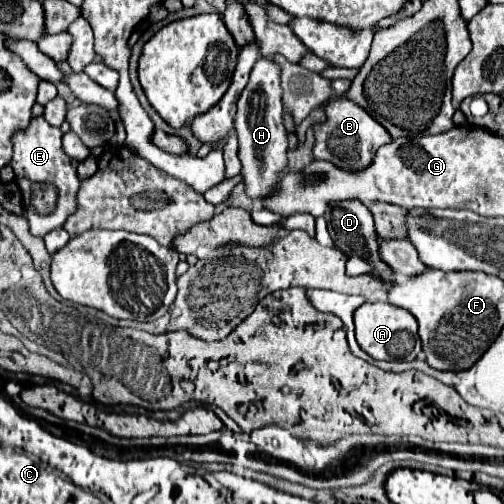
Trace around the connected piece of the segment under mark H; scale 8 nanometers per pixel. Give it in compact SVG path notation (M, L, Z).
M259 58L251 70L251 78L245 90L241 92L237 100L237 116L235 116L235 130L239 136L239 158L243 162L241 174L245 178L247 194L253 198L267 196L269 188L273 188L279 180L277 174L287 164L287 132L283 126L283 112L285 112L285 106L283 106L283 96L281 96L281 66L269 58Z

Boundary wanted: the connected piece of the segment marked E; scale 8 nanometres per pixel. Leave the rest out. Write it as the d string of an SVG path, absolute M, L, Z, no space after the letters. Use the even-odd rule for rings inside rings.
M43 116L41 118L31 118L29 128L13 134L11 168L13 168L15 176L17 176L17 184L19 184L21 192L23 192L25 218L29 220L33 236L45 236L47 232L51 232L55 228L61 228L65 218L75 210L75 194L79 190L79 178L77 178L77 170L71 166L71 158L61 150L61 136L63 136L61 130L51 126ZM37 182L49 182L59 192L57 204L55 204L53 212L49 212L49 214L39 214L31 206L33 184L37 184Z

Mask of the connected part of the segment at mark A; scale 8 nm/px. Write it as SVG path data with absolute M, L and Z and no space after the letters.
M365 302L355 312L355 338L359 346L373 356L375 360L403 360L413 358L419 354L419 334L417 334L417 320L411 312L397 308L387 302Z

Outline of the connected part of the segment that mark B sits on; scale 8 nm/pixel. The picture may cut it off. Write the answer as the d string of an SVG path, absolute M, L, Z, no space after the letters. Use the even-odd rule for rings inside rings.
M337 96L337 98L331 98L329 102L325 102L323 106L325 106L327 120L321 124L313 124L313 132L315 132L313 158L333 162L339 168L361 170L371 162L375 150L381 144L391 142L389 132L377 120L373 120L373 116L369 116L369 112L365 112L365 108L353 104L353 100L345 100L343 96Z

